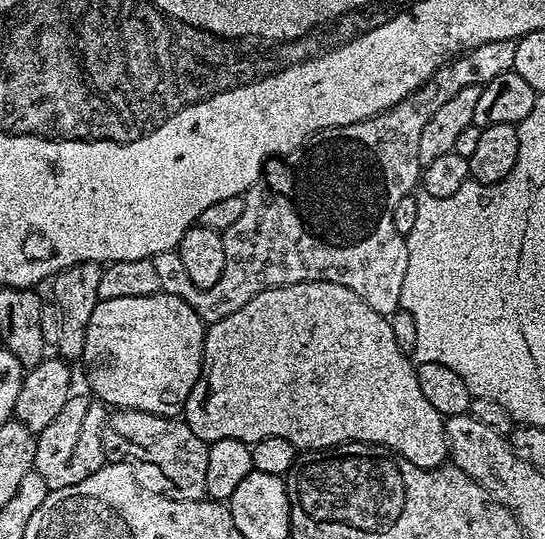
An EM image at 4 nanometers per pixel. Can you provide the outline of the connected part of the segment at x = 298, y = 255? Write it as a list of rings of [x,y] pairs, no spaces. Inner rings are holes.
[[[488,41],[479,47],[469,49],[459,57],[453,58],[447,64],[439,66],[433,72],[433,78],[422,83],[418,89],[411,95],[407,95],[393,109],[388,109],[385,113],[380,113],[374,117],[368,117],[366,121],[359,123],[351,123],[350,125],[340,125],[339,127],[331,127],[330,129],[321,129],[317,133],[311,134],[299,148],[291,150],[290,153],[284,154],[280,159],[270,159],[266,161],[264,169],[261,170],[261,177],[246,189],[243,196],[245,198],[245,206],[243,207],[243,215],[239,215],[239,220],[231,223],[231,227],[227,227],[225,232],[221,234],[223,239],[223,251],[227,251],[227,263],[223,275],[219,275],[219,283],[215,283],[215,287],[210,289],[197,289],[195,283],[191,283],[187,279],[187,271],[183,268],[182,261],[176,251],[163,251],[159,255],[155,255],[151,259],[155,263],[155,272],[159,274],[159,283],[161,284],[161,292],[167,295],[175,295],[192,307],[201,320],[206,323],[212,323],[223,319],[227,315],[231,315],[235,311],[239,311],[239,307],[243,307],[243,303],[247,303],[251,299],[255,299],[255,295],[259,295],[265,289],[274,289],[280,285],[294,285],[295,283],[303,283],[304,281],[330,281],[331,283],[339,283],[343,287],[347,287],[351,291],[355,291],[355,295],[359,295],[367,303],[367,307],[371,307],[375,311],[392,315],[399,309],[401,303],[401,292],[403,291],[403,275],[407,275],[407,247],[405,246],[405,237],[395,231],[395,223],[393,222],[393,208],[395,203],[399,203],[399,199],[410,196],[419,185],[419,178],[423,172],[423,166],[419,159],[419,138],[423,136],[423,127],[427,127],[427,122],[431,120],[431,115],[435,115],[435,111],[439,111],[439,107],[443,107],[443,103],[447,103],[447,99],[452,99],[459,91],[463,91],[463,87],[475,87],[476,85],[486,85],[491,83],[491,79],[495,79],[495,75],[503,75],[512,70],[515,63],[515,47],[517,41]],[[401,109],[413,109],[413,113],[409,113],[409,117],[413,117],[412,128],[405,125],[405,113],[401,113]]]

